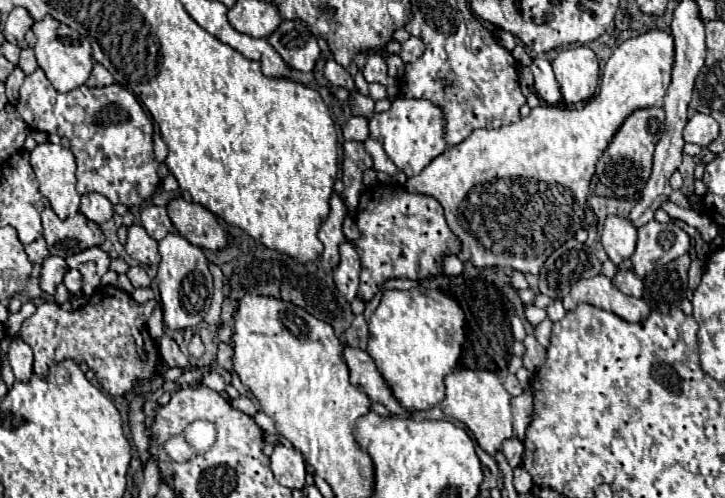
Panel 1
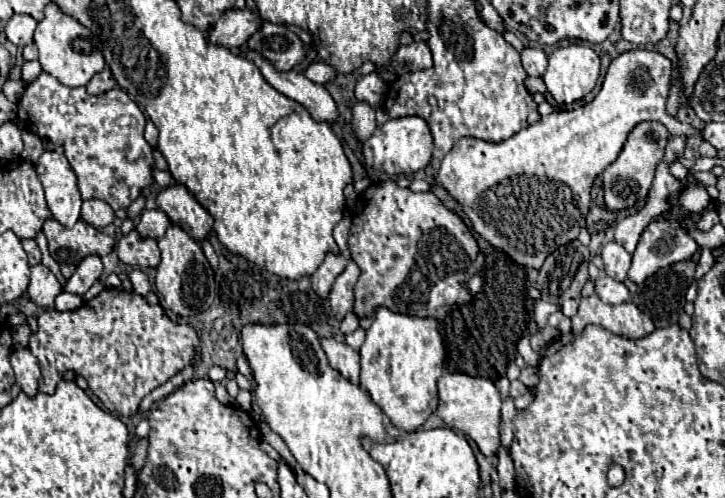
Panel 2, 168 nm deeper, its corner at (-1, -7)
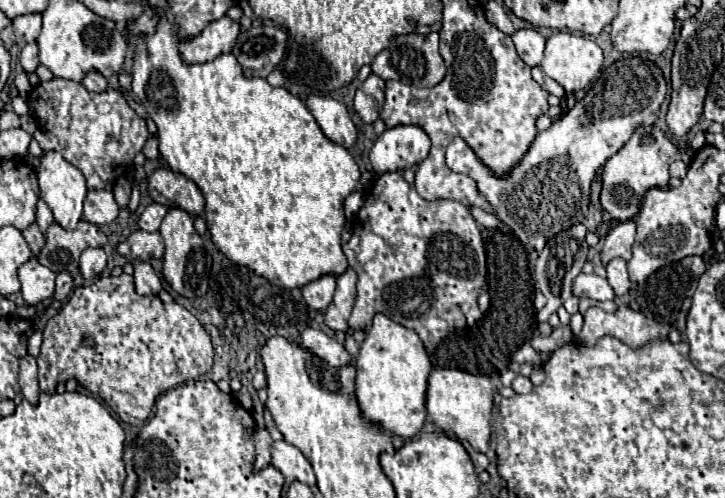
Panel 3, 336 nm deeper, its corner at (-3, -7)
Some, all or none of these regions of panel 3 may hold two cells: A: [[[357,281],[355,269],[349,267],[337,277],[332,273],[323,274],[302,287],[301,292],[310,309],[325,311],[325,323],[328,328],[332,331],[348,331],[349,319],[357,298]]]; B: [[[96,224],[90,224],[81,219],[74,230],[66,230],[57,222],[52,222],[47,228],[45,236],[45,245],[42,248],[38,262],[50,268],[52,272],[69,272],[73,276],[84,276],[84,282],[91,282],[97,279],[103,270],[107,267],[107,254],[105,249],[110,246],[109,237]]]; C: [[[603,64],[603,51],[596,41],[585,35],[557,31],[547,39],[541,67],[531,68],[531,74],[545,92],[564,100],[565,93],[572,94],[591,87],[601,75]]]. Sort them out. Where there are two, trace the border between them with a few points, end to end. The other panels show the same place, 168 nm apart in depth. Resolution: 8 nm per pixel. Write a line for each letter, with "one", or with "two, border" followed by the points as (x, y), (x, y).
A: two, border (336, 277), (332, 298), (325, 311)
B: two, border (104, 249), (92, 246), (85, 249), (79, 255), (79, 273)
C: two, border (541, 67), (553, 79), (565, 92)

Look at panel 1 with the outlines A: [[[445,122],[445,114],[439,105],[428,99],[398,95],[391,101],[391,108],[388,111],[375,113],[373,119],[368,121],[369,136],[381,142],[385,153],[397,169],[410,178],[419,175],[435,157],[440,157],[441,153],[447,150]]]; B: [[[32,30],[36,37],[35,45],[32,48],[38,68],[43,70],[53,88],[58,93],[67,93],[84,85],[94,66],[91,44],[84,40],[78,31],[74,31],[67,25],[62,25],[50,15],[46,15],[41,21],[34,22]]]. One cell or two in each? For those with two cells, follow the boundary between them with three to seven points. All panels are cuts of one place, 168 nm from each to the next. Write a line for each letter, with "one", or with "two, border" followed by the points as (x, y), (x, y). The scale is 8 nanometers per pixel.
A: one
B: one

